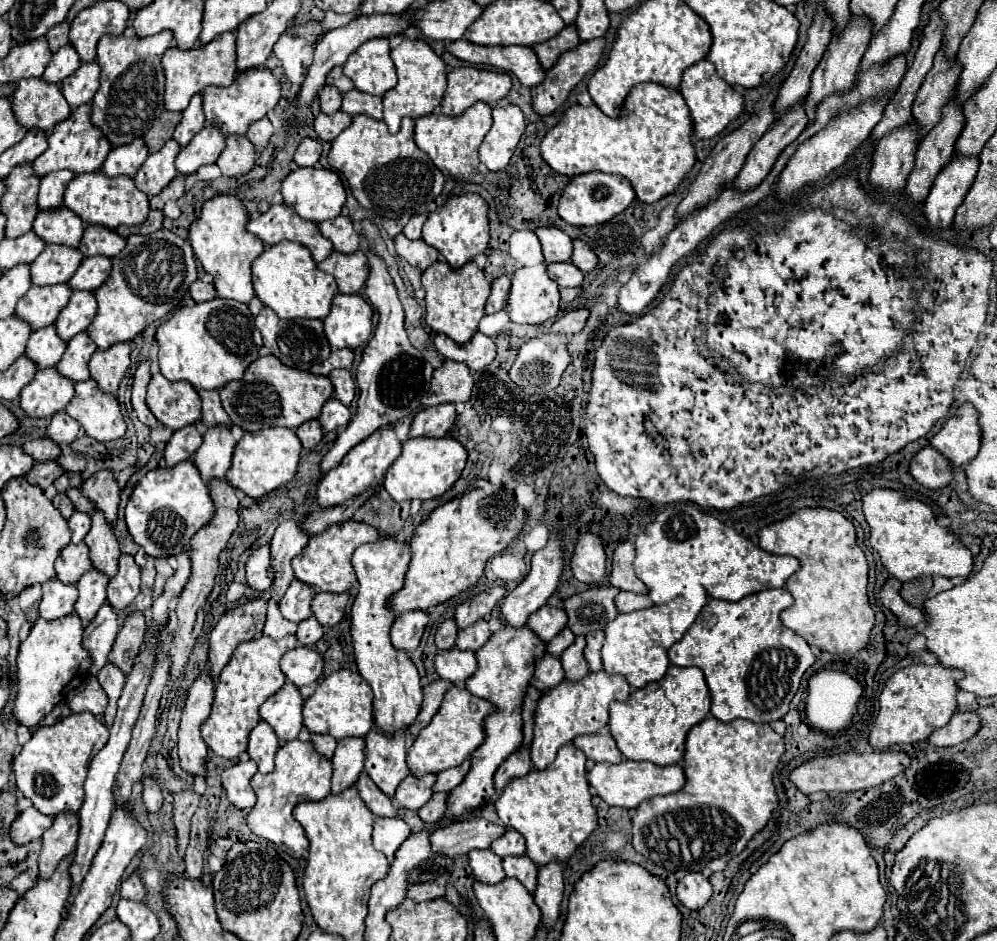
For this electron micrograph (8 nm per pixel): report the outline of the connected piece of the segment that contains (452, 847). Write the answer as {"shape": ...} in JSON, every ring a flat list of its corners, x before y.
{"shape":[[480,816,464,818,462,822,442,826,440,830,432,830,432,852,444,856,462,856,470,850,490,848,490,844,506,832,498,822,488,822]]}

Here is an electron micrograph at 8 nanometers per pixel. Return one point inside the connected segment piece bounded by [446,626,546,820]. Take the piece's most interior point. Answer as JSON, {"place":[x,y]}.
{"place":[506,662]}

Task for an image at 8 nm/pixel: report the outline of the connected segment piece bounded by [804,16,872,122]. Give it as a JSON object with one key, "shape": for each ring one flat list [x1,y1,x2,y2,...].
{"shape":[[852,18,848,20,848,26,844,26,844,30,838,32,836,38,832,38,828,50,824,52,824,58,820,60,820,66,814,70,812,74,812,86,810,86,810,92,808,92,808,98,806,98,806,114,810,118,810,122,814,120,814,114,816,114,816,106,830,94,834,92,840,92,840,90,848,90,852,86,852,78,856,76,856,72,860,70,860,58,864,56,866,48,868,48,868,42,872,38,872,30,868,30,868,22,860,22,860,18]]}

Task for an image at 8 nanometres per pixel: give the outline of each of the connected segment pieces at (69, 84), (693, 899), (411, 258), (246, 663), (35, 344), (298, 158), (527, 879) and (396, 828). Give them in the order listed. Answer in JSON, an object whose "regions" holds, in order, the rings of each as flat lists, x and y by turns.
{"regions":[[[88,62,88,64,82,64,72,76,68,76,60,86,60,90,68,100,68,104,76,108,92,102,98,90,98,84,100,84,100,68,96,66,96,62]],[[688,872,680,882,676,890,678,900,688,910,700,910,712,896,712,886,708,878,704,878,700,872]],[[398,234,394,242,396,242,398,256,408,260,414,268,426,270,430,264,438,260,438,250,428,246,424,240,408,240,404,234]],[[288,634,280,640,260,636,250,642,242,642,242,646,234,650,230,662,224,666,218,678,210,718,202,724,202,738,216,756,238,758,246,752,248,734,260,722,258,708,284,686,286,676,280,670,280,658,284,652,296,646,298,646,296,636]],[[46,326,46,328,30,334,24,356,30,358,32,362,36,362,38,370,44,370,44,368,56,366,64,354,64,350,66,350,66,342,62,342,60,336,56,336,54,326]],[[304,138,294,152,294,162,298,166,314,166,320,158,320,152,322,152,322,144,318,140]],[[508,856,504,858,504,872,508,878,516,878,522,882,530,894,536,892,536,874,538,866,528,860,528,856]],[[374,818,372,842,378,852,382,852,388,860,394,858,396,850,408,838,410,826,400,818]]]}

